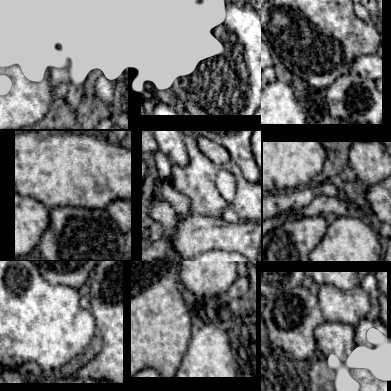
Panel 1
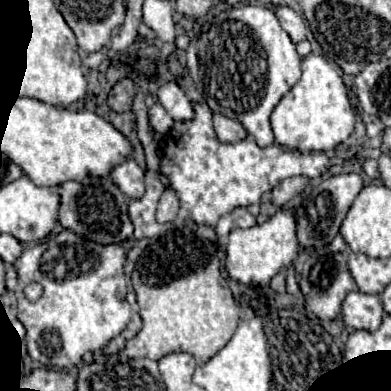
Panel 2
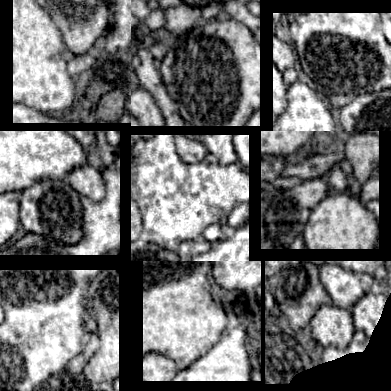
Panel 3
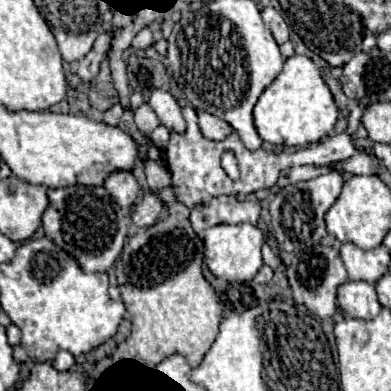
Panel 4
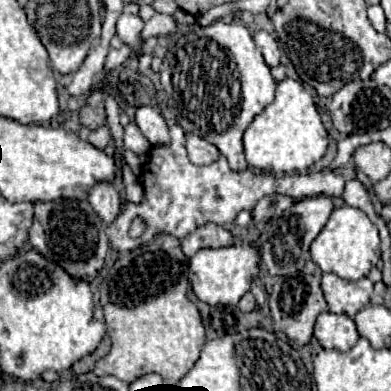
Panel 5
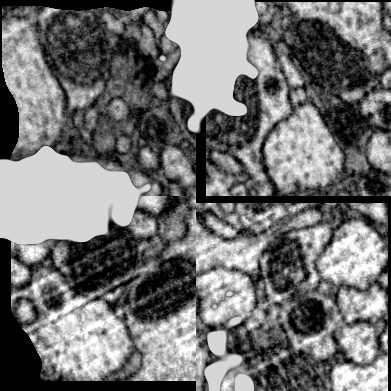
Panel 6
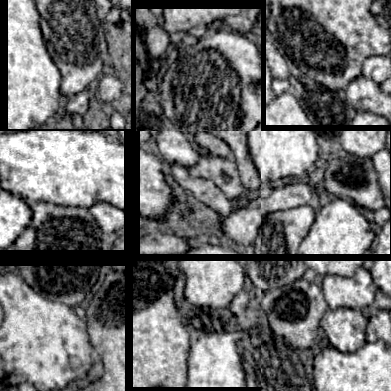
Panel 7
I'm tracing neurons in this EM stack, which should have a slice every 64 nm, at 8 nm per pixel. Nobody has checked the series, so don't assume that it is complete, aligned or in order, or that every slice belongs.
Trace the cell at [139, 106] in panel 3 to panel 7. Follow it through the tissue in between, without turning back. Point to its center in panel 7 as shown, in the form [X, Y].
[175, 145]

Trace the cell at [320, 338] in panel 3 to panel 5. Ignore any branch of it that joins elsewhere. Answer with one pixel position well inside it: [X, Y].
[339, 332]

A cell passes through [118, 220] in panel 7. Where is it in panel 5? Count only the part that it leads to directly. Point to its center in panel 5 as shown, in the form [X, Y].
[105, 200]

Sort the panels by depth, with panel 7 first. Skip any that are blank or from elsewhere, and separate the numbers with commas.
7, 6, 1, 4, 5, 2, 3

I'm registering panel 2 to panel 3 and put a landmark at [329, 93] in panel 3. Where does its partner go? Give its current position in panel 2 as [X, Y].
[343, 60]

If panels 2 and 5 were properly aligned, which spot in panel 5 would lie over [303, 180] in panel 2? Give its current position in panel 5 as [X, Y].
[275, 200]

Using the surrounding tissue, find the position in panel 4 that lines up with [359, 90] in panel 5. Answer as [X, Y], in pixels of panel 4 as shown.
[368, 58]

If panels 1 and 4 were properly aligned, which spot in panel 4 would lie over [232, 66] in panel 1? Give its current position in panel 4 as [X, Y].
[231, 56]

